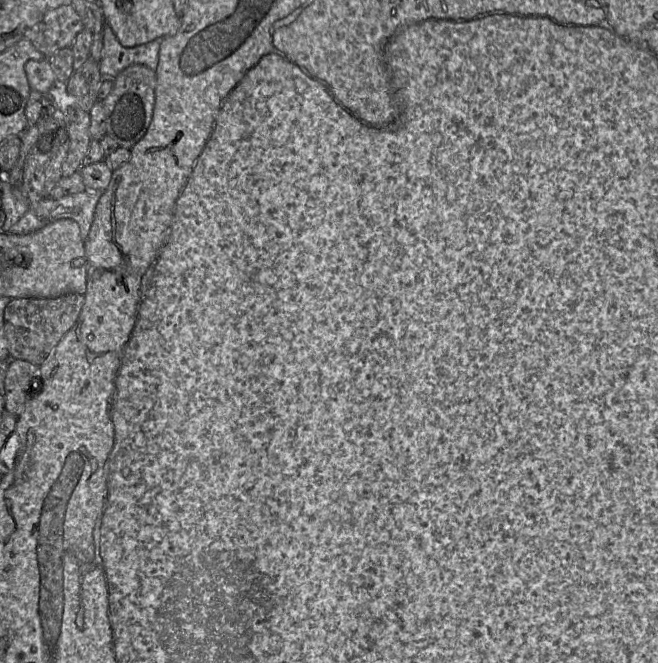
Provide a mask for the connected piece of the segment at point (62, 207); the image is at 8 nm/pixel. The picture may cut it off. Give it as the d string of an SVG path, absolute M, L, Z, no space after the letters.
M85 190L58 200L42 199L37 204L30 205L29 210L11 227L8 233L25 235L43 228L52 221L72 219L79 225L81 239L85 242L102 193Z

